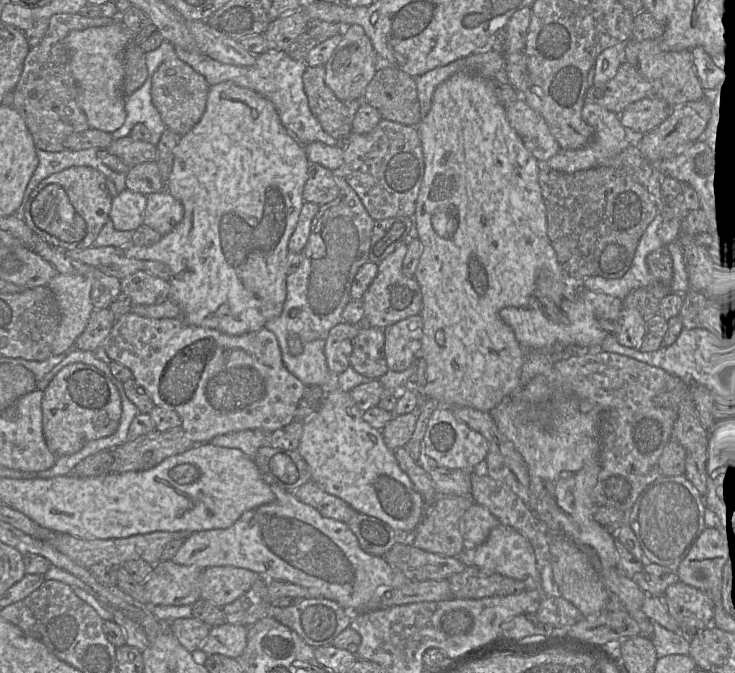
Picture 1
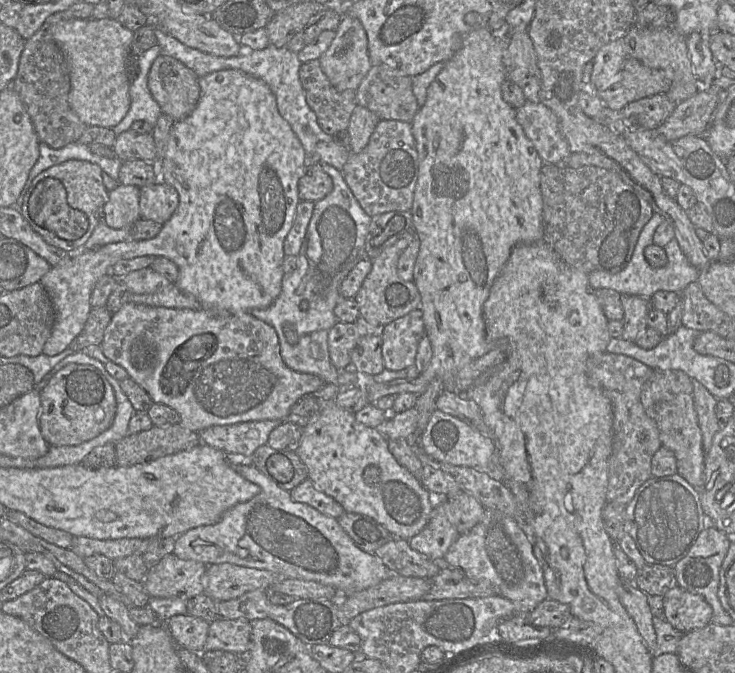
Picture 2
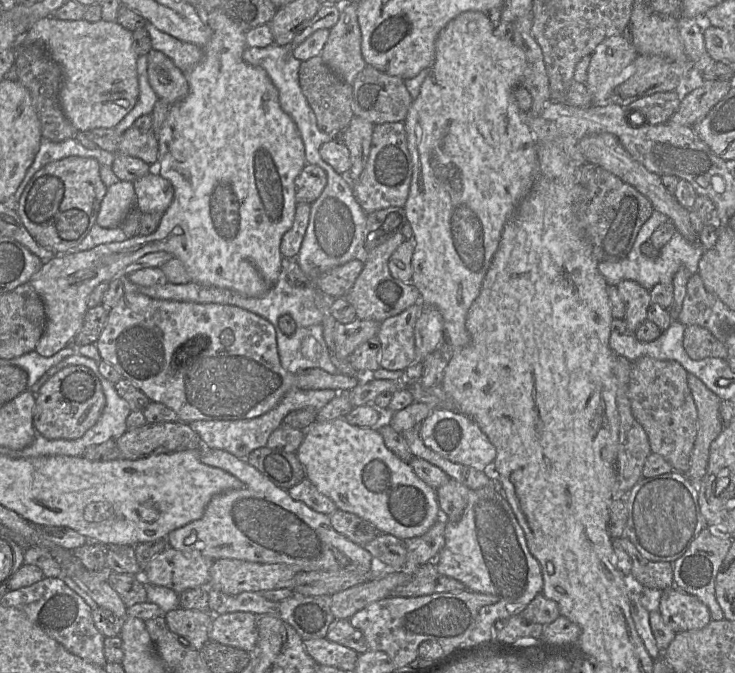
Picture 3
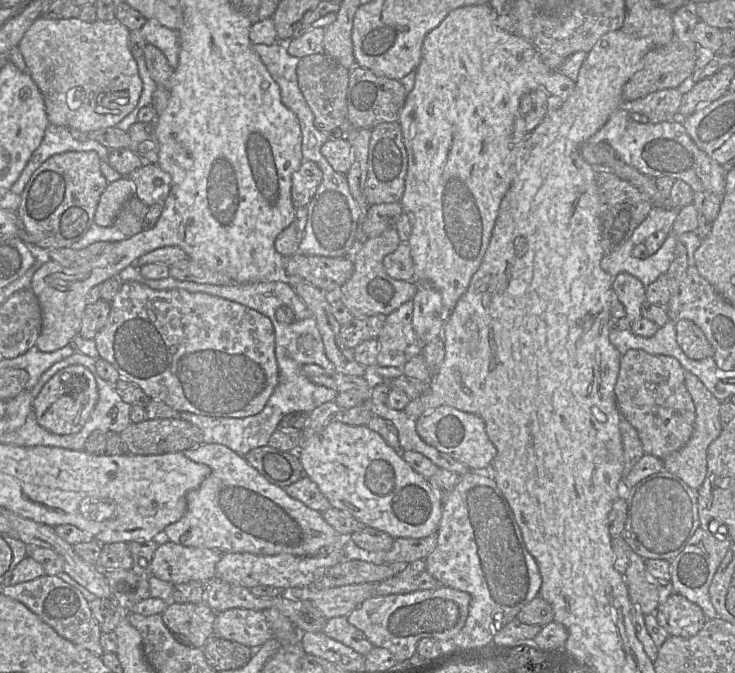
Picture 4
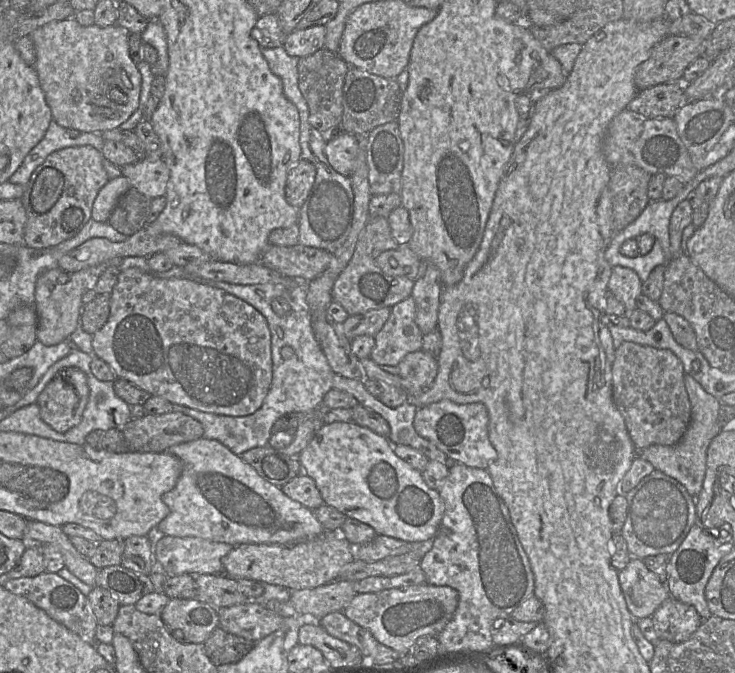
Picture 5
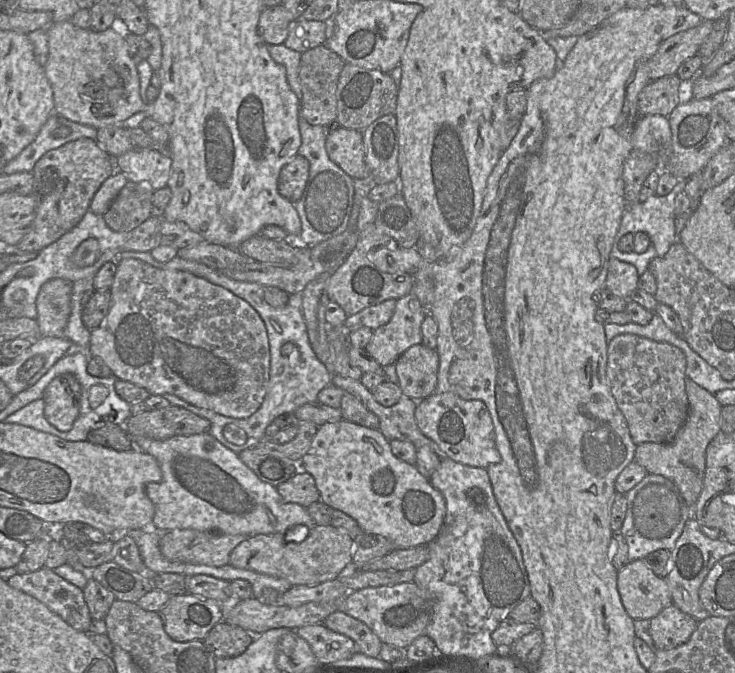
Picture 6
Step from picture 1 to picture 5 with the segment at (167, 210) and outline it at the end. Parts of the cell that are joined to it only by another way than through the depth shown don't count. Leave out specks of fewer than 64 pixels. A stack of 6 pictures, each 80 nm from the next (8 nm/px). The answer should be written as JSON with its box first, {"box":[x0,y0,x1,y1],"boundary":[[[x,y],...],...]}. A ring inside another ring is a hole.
{"box":[121,157,170,200],"boundary":[[[140,157],[135,163],[123,166],[121,173],[127,177],[131,187],[151,200],[166,195],[170,170],[162,158],[149,160]]]}

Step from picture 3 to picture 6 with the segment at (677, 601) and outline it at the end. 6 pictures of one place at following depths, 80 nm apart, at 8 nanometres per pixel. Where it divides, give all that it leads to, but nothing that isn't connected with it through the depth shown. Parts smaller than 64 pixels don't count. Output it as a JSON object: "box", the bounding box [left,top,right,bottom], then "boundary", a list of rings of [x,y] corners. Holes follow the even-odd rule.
{"box":[650,603,699,650],"boundary":[[[671,603],[650,620],[655,650],[668,650],[686,643],[699,621]]]}

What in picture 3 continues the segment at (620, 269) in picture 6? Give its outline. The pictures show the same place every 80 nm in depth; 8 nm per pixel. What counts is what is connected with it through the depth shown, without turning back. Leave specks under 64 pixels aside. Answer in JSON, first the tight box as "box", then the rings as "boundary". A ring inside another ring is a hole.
{"box":[616,280,652,334],"boundary":[[[623,280],[616,287],[625,305],[623,319],[628,332],[634,334],[637,328],[647,320],[647,311],[652,304],[649,291],[633,280]]]}

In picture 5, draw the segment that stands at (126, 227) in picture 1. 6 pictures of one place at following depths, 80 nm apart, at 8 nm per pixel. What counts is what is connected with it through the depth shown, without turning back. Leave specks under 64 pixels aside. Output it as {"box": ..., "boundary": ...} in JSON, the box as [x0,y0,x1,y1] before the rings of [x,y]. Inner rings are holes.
{"box":[91,174,131,222],"boundary":[[[123,174],[108,180],[100,189],[92,206],[91,217],[97,222],[107,222],[119,199],[131,187]]]}

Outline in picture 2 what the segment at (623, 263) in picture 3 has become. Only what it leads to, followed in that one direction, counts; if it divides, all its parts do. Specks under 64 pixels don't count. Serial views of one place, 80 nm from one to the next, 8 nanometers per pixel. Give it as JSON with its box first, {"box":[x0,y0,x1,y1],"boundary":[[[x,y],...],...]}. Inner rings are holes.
{"box":[588,213,699,299],"boundary":[[[654,213],[652,218],[642,229],[632,254],[631,260],[627,266],[619,273],[611,274],[605,271],[593,271],[588,275],[589,285],[593,290],[612,289],[621,295],[636,295],[646,299],[658,291],[671,291],[681,295],[685,288],[699,278],[699,271],[692,266],[683,254],[676,238],[673,238],[663,248],[667,254],[667,264],[661,268],[653,268],[648,263],[644,255],[644,249],[653,244],[653,236],[657,227],[664,221],[664,218]]]}

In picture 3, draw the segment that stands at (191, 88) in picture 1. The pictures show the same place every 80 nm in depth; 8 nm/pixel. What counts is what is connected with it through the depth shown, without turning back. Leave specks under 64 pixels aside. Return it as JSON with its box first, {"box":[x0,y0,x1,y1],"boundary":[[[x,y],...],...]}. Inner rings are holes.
{"box":[147,49,189,105],"boundary":[[[151,49],[147,57],[148,80],[157,97],[170,105],[182,101],[189,93],[185,73],[161,51]]]}

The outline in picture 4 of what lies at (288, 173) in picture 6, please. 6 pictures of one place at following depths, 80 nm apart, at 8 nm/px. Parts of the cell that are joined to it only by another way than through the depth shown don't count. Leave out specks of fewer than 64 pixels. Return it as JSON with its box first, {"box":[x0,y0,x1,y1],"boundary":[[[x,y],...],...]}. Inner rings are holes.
{"box":[291,161,322,209],"boundary":[[[312,161],[302,162],[300,168],[291,177],[291,198],[295,209],[308,205],[322,178],[322,171],[316,163]]]}

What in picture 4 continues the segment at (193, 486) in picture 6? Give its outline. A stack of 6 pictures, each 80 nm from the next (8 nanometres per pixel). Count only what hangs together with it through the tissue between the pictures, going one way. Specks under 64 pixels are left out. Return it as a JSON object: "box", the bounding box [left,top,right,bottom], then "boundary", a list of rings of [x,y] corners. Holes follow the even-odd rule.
{"box":[164,443,349,559],"boundary":[[[203,443],[195,448],[192,449],[188,449],[183,451],[184,455],[189,458],[190,460],[197,462],[197,463],[202,463],[207,465],[210,469],[211,469],[211,473],[209,474],[209,476],[200,484],[200,486],[192,491],[190,491],[187,494],[187,508],[186,508],[186,512],[185,514],[181,517],[180,520],[178,520],[177,522],[174,522],[172,524],[169,524],[168,526],[165,527],[164,532],[167,535],[168,541],[171,541],[173,543],[176,544],[181,544],[183,546],[186,547],[198,547],[198,548],[208,548],[208,549],[214,549],[217,550],[219,552],[221,552],[222,554],[226,554],[226,553],[252,553],[255,555],[264,555],[264,556],[272,556],[272,555],[277,555],[277,554],[291,554],[294,556],[300,556],[300,557],[304,557],[304,556],[315,556],[318,555],[320,553],[329,553],[334,549],[345,549],[345,559],[346,559],[346,545],[347,543],[349,543],[349,537],[343,537],[342,535],[340,535],[338,532],[336,532],[322,517],[322,514],[316,510],[310,509],[309,507],[307,507],[304,503],[302,503],[299,500],[293,499],[291,498],[284,490],[284,488],[279,487],[275,484],[270,483],[263,475],[261,475],[253,466],[251,466],[248,461],[245,459],[244,456],[240,456],[238,455],[236,452],[234,452],[233,450],[231,450],[230,448],[228,448],[227,446],[224,446],[222,444],[217,444],[217,443],[211,443],[211,444],[206,444]]]}

